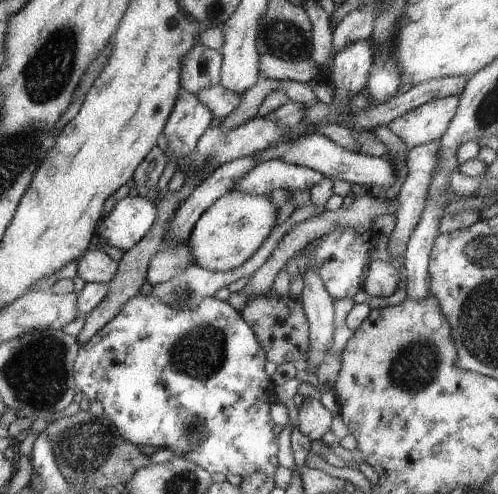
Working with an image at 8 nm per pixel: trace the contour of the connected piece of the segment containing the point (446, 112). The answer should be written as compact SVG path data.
M457 96L431 100L430 102L391 120L387 124L387 127L396 134L400 140L403 140L409 149L438 140L446 132L452 118L456 116L458 103L459 97Z

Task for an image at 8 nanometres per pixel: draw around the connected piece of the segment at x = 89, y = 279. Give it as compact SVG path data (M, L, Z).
M103 248L88 249L77 261L77 276L86 283L109 283L117 268L118 263Z

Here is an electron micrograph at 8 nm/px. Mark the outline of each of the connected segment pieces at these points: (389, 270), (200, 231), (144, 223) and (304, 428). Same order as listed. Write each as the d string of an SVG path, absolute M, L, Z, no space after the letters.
M373 261L368 266L362 288L370 296L386 298L396 292L399 284L399 274L396 266L391 262Z
M230 190L216 199L196 221L186 244L193 262L211 271L228 272L242 266L270 236L278 209L266 195L249 195Z
M137 196L121 198L102 220L102 242L120 250L130 250L152 228L157 208L150 199Z
M312 399L302 403L298 412L298 428L310 441L321 440L330 430L333 414L326 409L321 400Z

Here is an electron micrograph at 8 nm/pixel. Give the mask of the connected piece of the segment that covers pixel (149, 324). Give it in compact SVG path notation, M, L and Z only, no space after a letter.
M140 293L126 302L116 318L113 318L85 343L81 344L73 364L73 373L77 390L80 390L84 397L88 397L90 402L100 400L104 407L104 416L118 430L121 437L127 441L139 447L148 444L148 446L154 446L154 448L172 450L176 457L189 456L195 465L207 470L210 474L222 472L226 476L236 474L236 476L244 478L256 473L264 473L272 477L280 465L278 463L278 436L274 435L276 424L271 420L269 408L274 401L278 400L278 396L274 389L275 385L264 371L266 362L264 349L257 341L251 326L242 318L241 313L226 301L208 297L204 298L198 308L194 310L177 311L160 302L151 294L142 296Z

